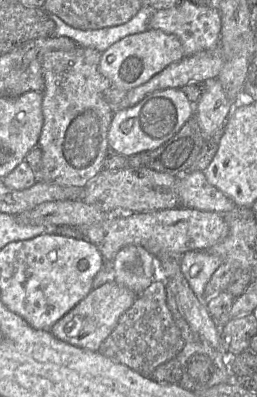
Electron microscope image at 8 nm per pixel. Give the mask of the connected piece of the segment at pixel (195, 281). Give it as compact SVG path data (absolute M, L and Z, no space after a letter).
M188 251L179 257L183 277L195 295L204 302L205 287L223 259L206 251Z

